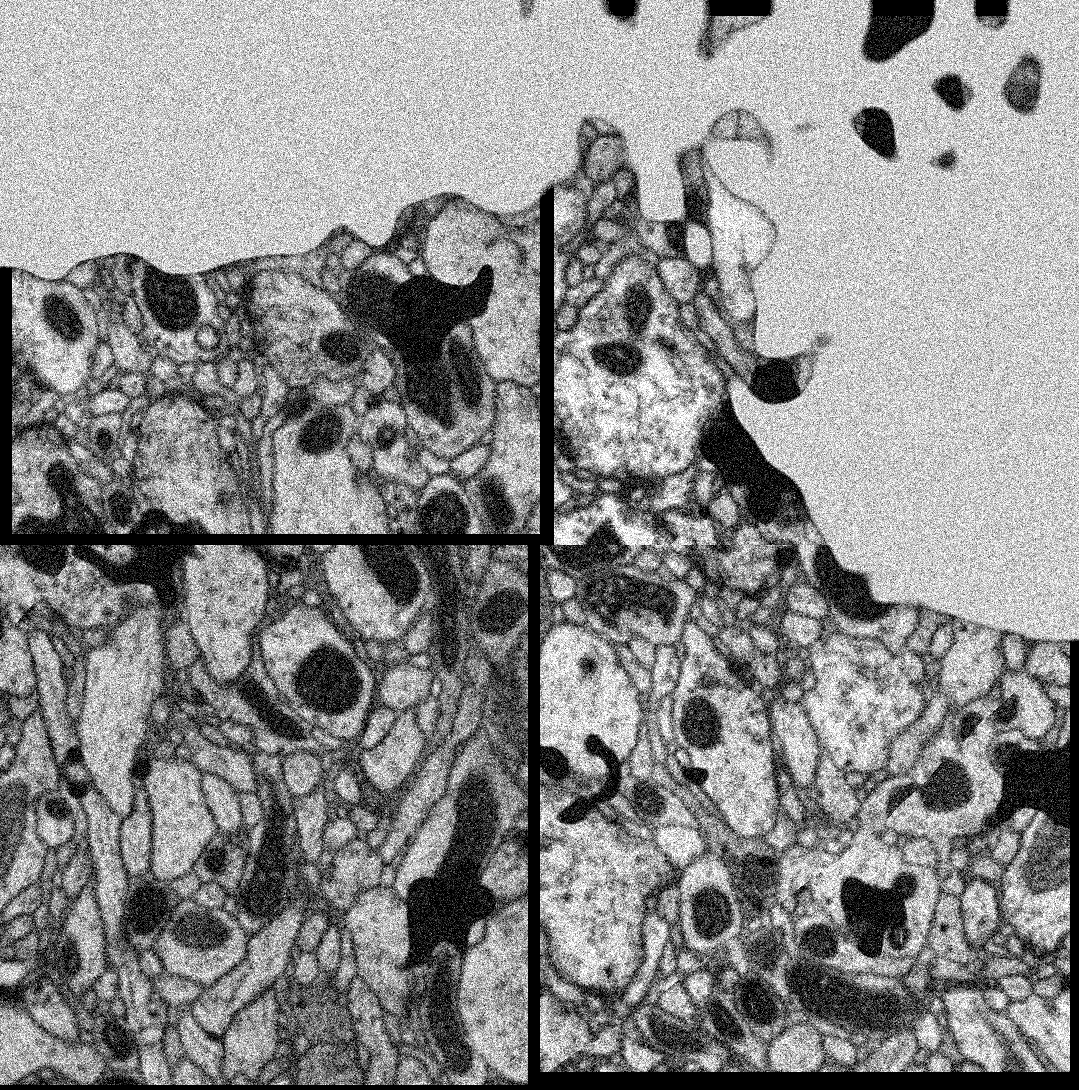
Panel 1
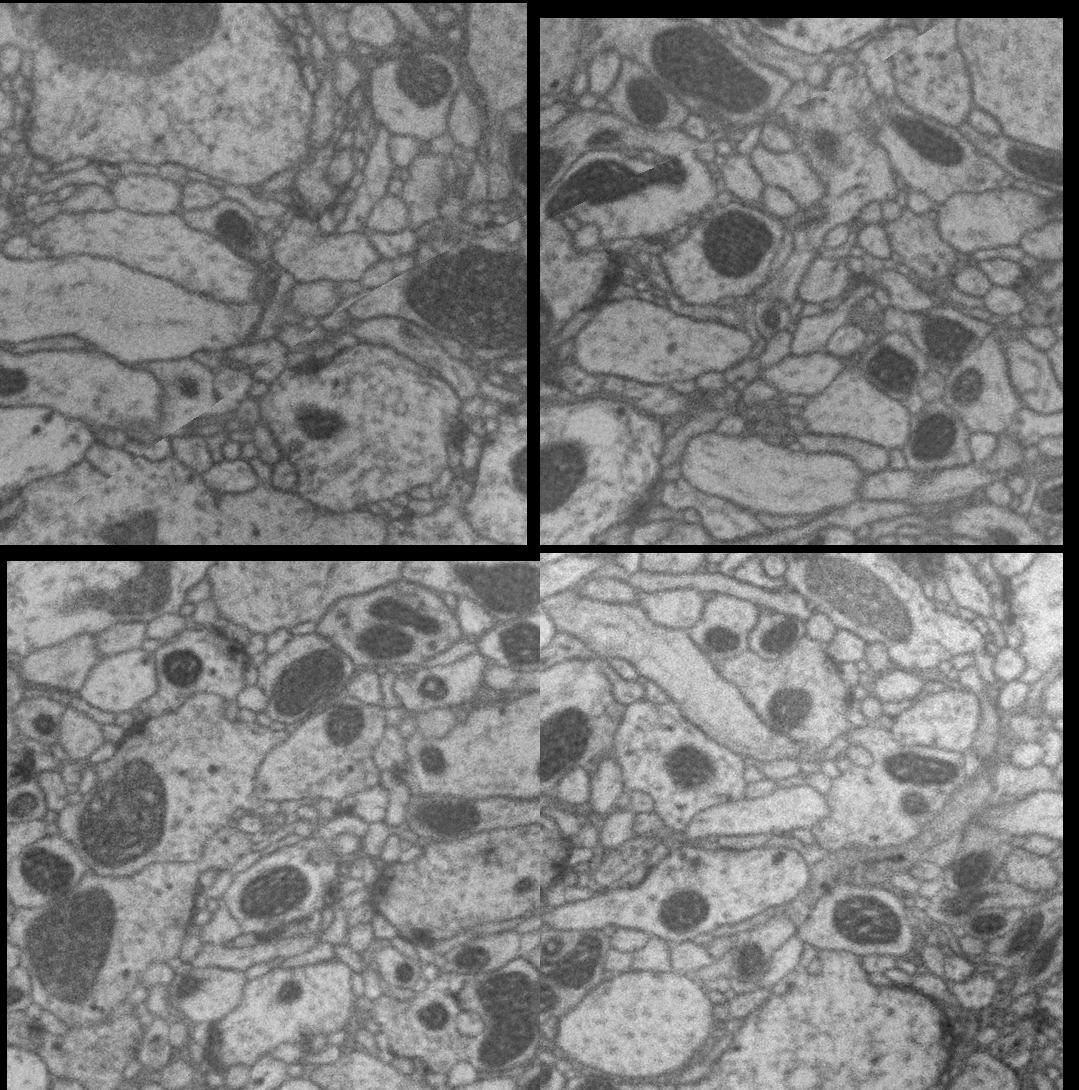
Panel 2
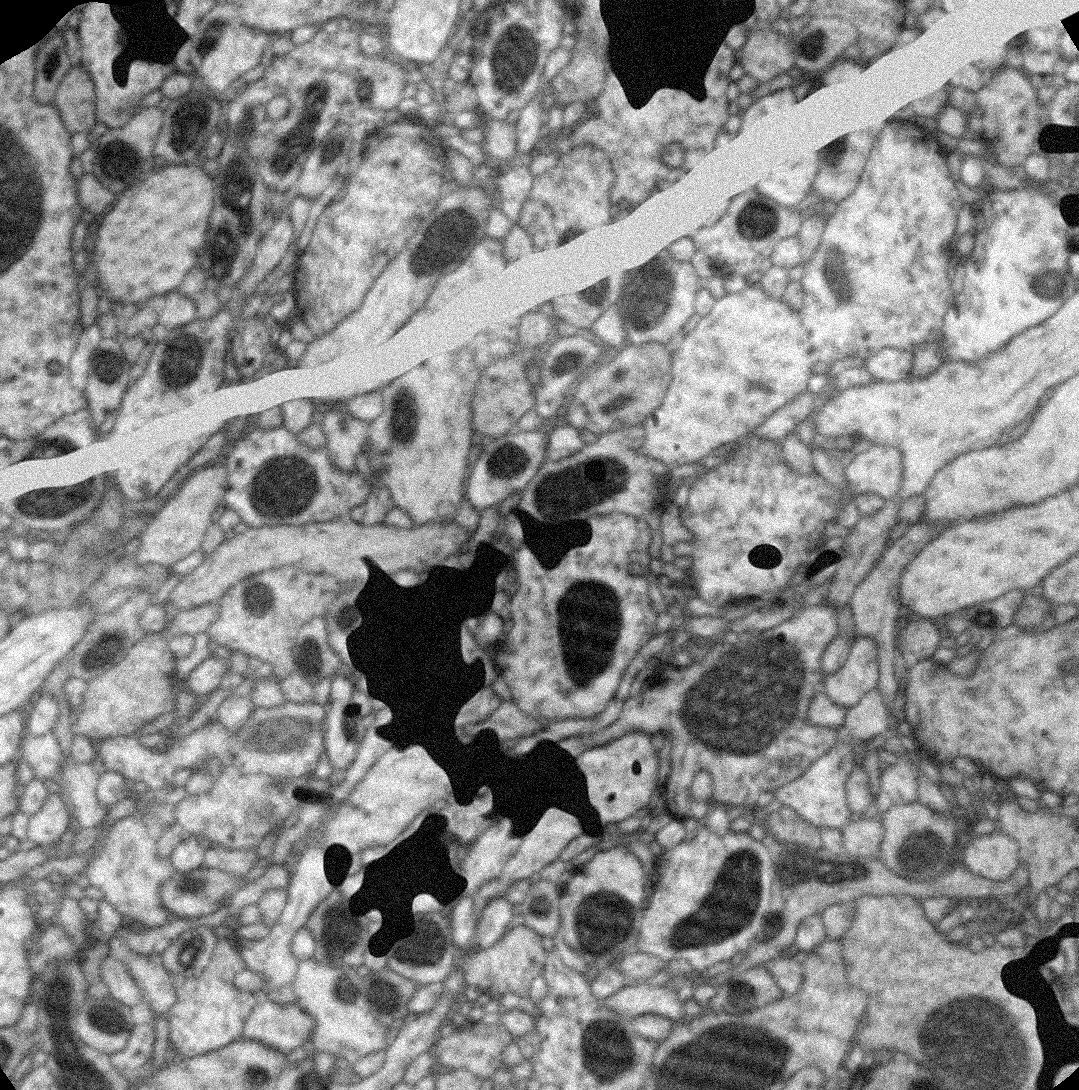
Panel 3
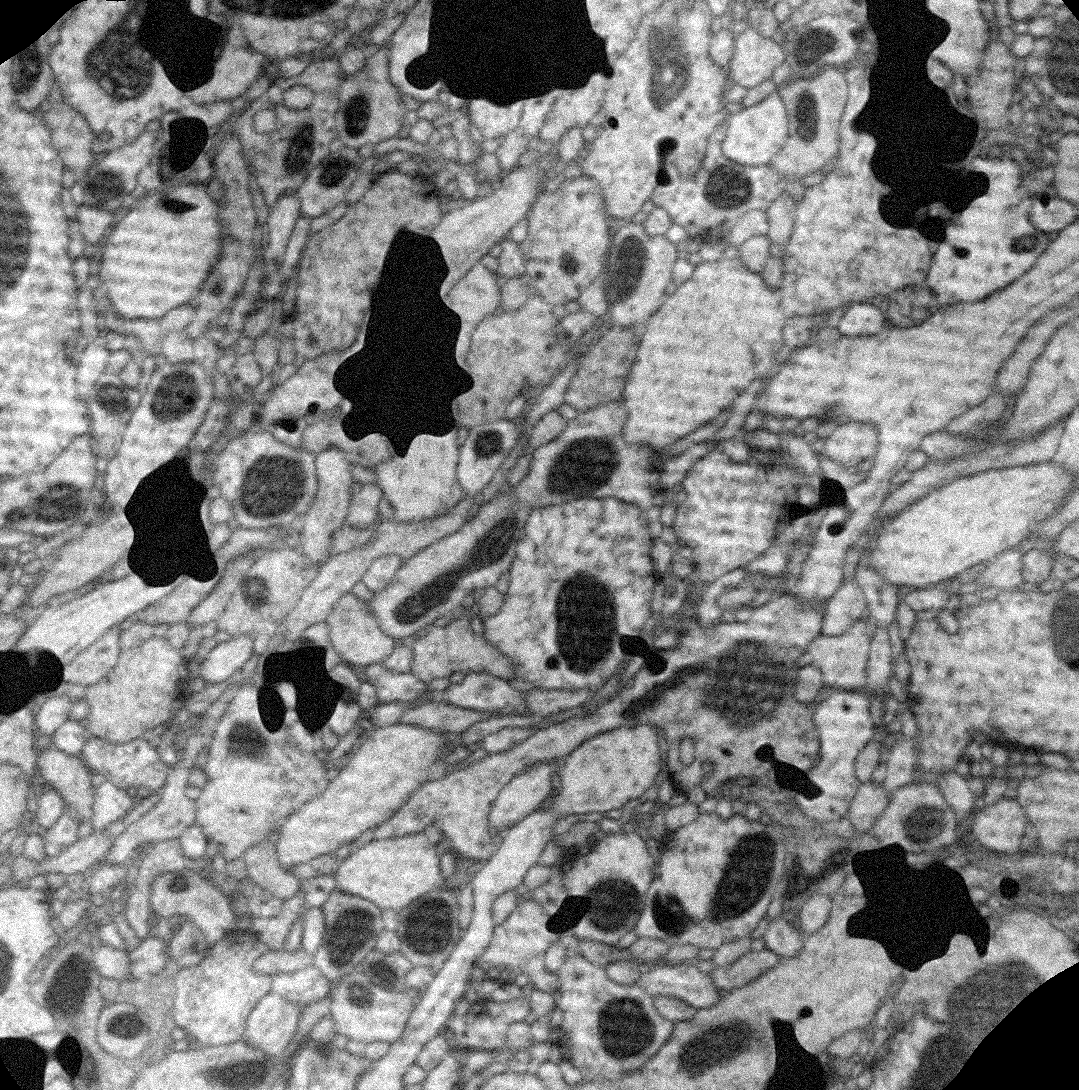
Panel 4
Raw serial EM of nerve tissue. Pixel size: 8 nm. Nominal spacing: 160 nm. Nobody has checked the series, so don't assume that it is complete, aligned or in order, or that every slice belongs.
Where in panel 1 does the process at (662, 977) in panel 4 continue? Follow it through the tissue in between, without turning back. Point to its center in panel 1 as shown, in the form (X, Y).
(389, 766)

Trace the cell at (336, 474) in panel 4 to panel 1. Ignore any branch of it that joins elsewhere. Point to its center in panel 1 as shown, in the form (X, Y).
(804, 631)

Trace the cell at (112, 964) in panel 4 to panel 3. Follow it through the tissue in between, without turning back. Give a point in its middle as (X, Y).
(115, 976)

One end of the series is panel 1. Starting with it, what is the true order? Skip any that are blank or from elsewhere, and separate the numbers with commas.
1, 2, 3, 4

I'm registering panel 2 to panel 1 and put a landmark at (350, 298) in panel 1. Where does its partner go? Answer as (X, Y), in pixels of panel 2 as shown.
(297, 709)

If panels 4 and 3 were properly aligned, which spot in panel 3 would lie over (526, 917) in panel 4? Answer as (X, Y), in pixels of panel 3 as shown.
(517, 936)

